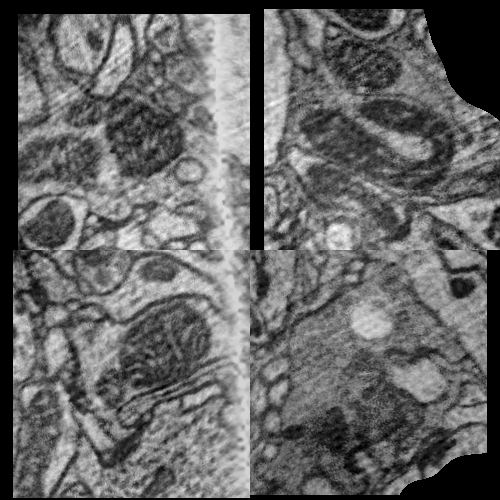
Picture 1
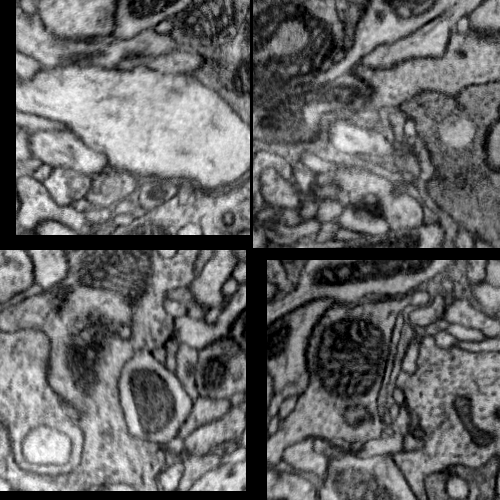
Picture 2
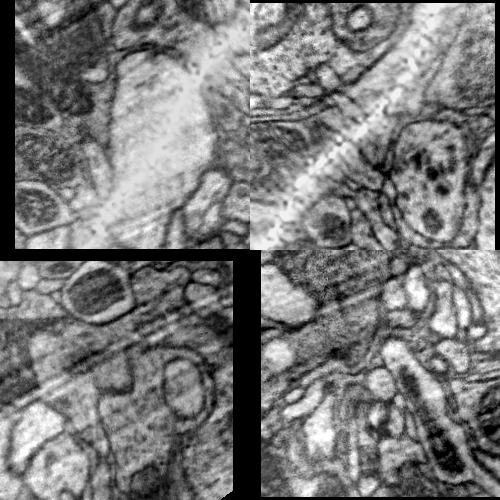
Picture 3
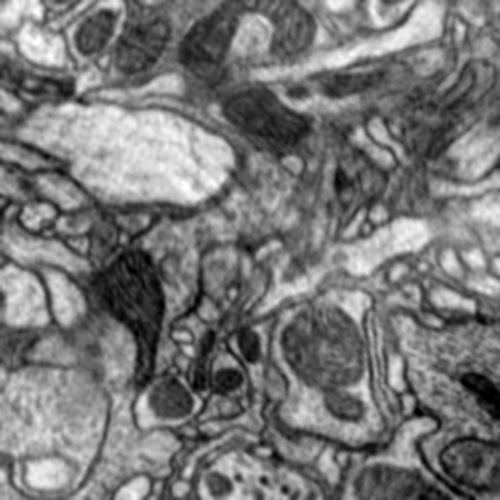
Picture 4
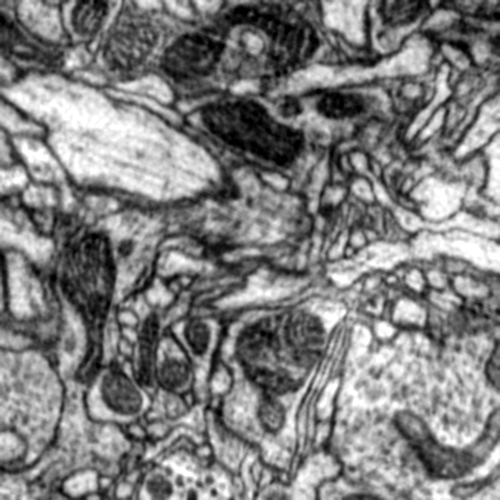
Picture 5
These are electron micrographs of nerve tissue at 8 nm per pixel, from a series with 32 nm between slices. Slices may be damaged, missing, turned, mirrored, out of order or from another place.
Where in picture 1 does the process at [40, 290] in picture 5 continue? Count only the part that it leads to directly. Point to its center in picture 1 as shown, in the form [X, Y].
[121, 57]

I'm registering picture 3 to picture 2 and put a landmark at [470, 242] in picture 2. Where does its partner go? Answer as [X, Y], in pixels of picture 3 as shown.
[387, 317]

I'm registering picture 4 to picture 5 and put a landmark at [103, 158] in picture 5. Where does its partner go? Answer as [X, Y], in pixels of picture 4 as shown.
[129, 175]

